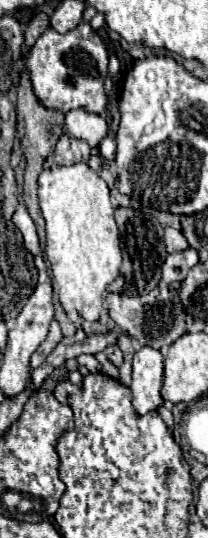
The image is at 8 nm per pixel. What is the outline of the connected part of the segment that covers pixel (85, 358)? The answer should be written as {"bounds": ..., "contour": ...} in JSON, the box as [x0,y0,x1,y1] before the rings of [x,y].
{"bounds":[77,354,101,373],"contour":[[[83,354],[77,357],[80,366],[87,366],[90,373],[100,372],[101,364],[94,355]]]}

